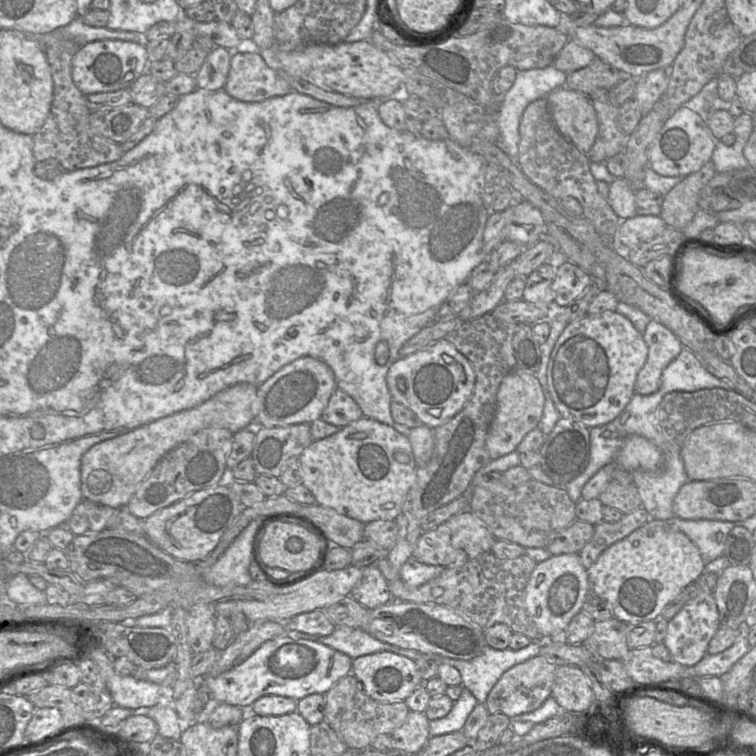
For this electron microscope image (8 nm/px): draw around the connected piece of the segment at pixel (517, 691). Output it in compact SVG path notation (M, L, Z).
M540 655L515 665L501 676L490 691L485 702L487 710L491 715L515 717L538 709L552 694L557 667Z

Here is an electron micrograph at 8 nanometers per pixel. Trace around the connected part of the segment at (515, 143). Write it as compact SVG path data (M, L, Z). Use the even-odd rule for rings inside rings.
M553 65L539 69L517 71L512 87L504 94L496 96L495 121L499 127L499 139L496 144L513 160L517 162L519 153L519 126L526 107L537 99L546 97L553 90L564 87L567 73L556 69Z

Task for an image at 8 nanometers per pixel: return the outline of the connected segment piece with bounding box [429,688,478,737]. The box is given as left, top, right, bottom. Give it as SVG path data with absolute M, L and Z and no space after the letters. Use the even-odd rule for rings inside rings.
M463 688L460 698L454 702L450 713L443 718L430 721L430 737L461 731L477 704L475 696L468 689Z

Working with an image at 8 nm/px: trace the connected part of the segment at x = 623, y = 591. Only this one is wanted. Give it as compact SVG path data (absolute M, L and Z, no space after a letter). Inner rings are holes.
M649 519L644 525L627 537L612 544L602 552L588 570L591 593L604 599L610 606L614 618L627 624L656 620L663 609L673 601L684 588L696 581L705 569L697 546L680 530L668 525L666 520Z

